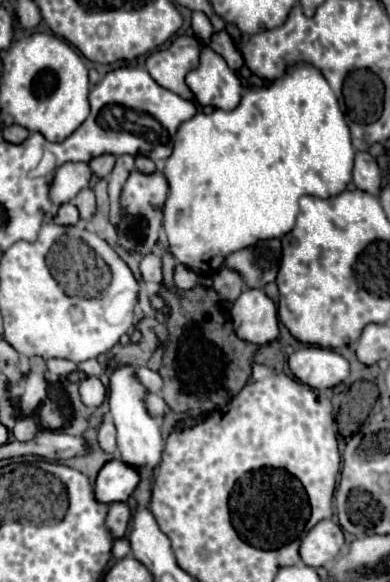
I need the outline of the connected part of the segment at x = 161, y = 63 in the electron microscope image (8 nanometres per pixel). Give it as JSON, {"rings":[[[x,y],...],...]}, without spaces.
{"rings":[[[176,38],[166,52],[150,54],[146,60],[146,68],[160,86],[170,88],[186,100],[194,100],[192,92],[184,82],[184,76],[188,74],[188,70],[196,68],[200,48],[202,46],[196,38]]]}

